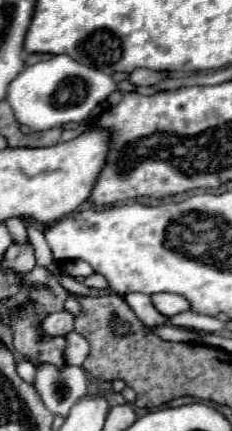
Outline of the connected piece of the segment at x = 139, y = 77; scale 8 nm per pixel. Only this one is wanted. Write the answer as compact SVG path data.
M138 69L138 71L132 71L128 81L132 81L134 85L142 87L142 85L158 85L160 81L168 79L168 73L162 73L162 71L150 71L150 69Z

